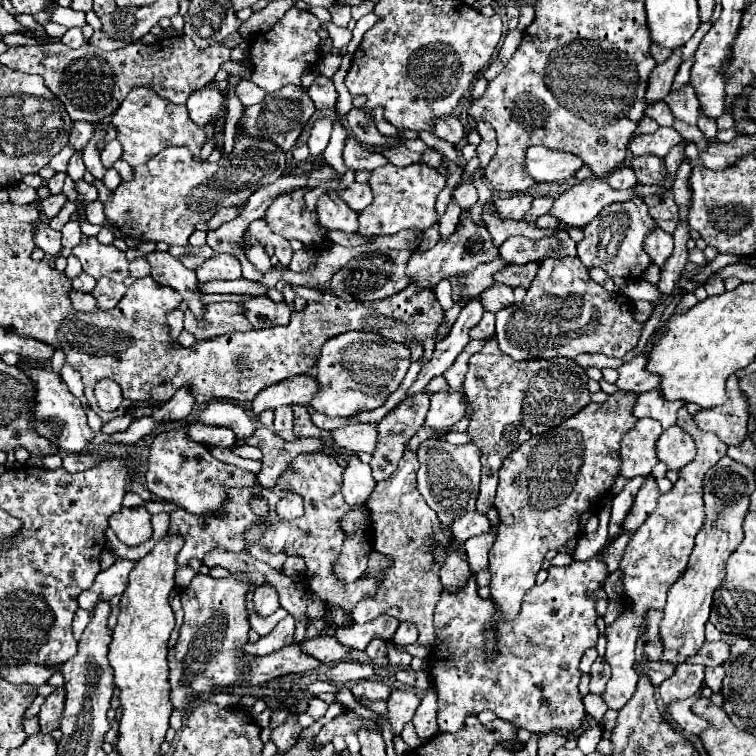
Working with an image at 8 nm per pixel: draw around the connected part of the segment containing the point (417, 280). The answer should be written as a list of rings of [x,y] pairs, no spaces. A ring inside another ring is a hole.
[[[463,211],[463,225],[457,227],[457,231],[451,235],[451,239],[447,241],[439,241],[433,249],[429,251],[415,251],[407,263],[407,277],[413,285],[417,285],[419,289],[435,289],[437,283],[445,277],[451,277],[455,273],[469,273],[471,269],[475,269],[481,263],[499,259],[499,249],[493,245],[487,227],[475,227],[475,223],[469,221],[469,211]]]

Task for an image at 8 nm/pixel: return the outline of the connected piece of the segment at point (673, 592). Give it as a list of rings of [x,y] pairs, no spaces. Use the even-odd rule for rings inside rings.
[[[723,457],[711,473],[705,477],[705,527],[695,539],[695,549],[689,559],[685,575],[669,589],[667,605],[663,611],[663,621],[659,625],[659,637],[663,653],[661,663],[681,665],[689,655],[695,655],[705,641],[705,623],[709,619],[713,591],[723,583],[725,561],[743,541],[743,519],[749,509],[749,497],[755,491],[755,475],[749,467]]]

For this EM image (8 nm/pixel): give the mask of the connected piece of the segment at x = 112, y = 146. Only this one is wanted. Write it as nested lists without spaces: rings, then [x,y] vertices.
[[[117,139],[109,141],[100,153],[103,166],[106,169],[112,168],[114,163],[121,158],[122,152],[122,146]]]

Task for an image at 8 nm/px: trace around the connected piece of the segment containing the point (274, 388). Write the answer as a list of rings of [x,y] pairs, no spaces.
[[[293,377],[291,381],[281,381],[279,385],[271,385],[271,389],[263,389],[251,401],[251,413],[261,415],[267,409],[275,409],[281,405],[309,405],[311,397],[315,395],[315,379],[307,377]]]

